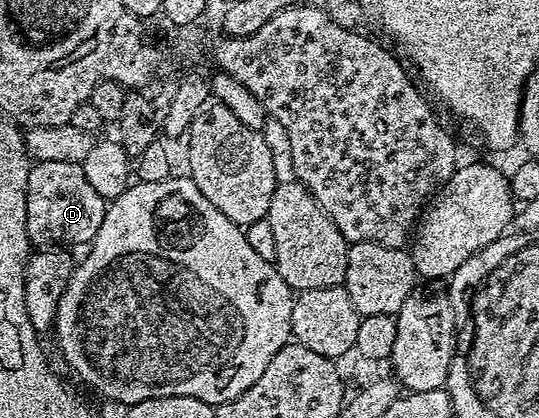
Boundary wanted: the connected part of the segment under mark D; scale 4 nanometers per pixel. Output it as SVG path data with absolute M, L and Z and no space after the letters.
M47 160L33 162L27 176L27 236L30 243L37 248L49 248L54 244L69 244L65 242L92 243L97 235L97 229L103 224L103 216L107 209L106 199L91 188L81 163L67 160Z

